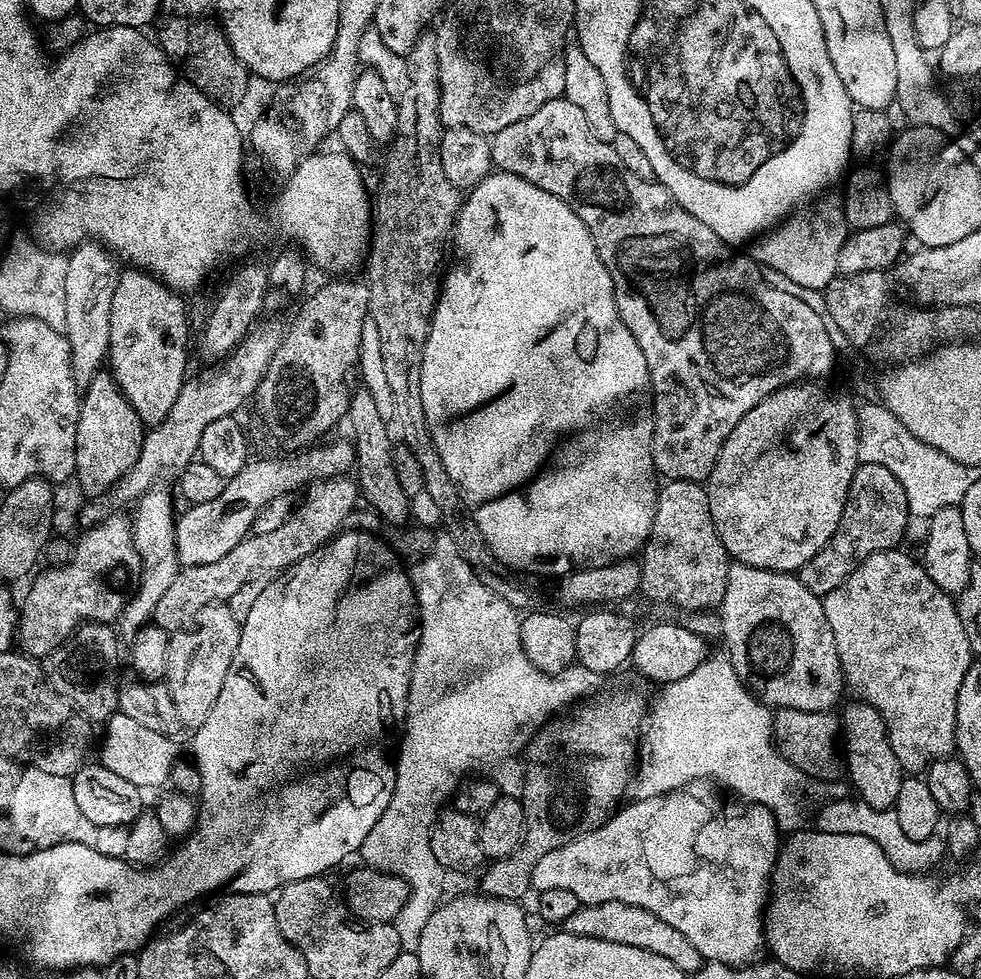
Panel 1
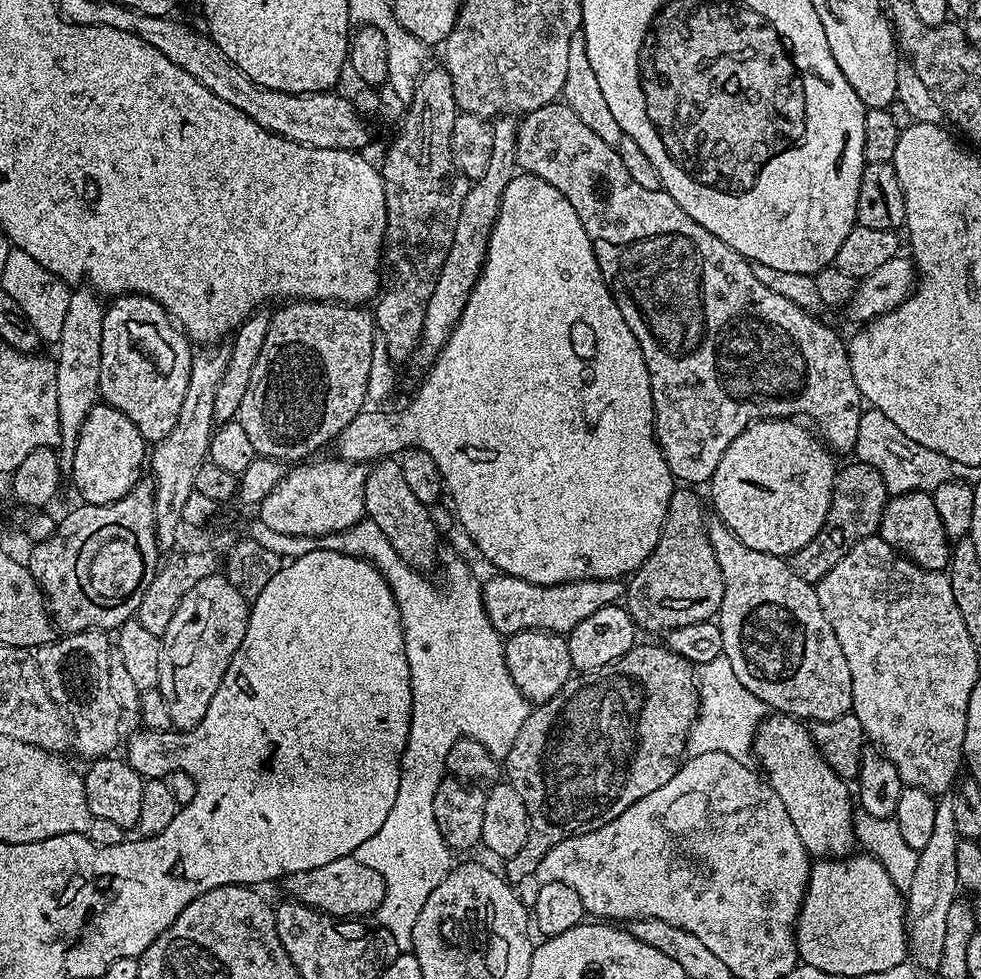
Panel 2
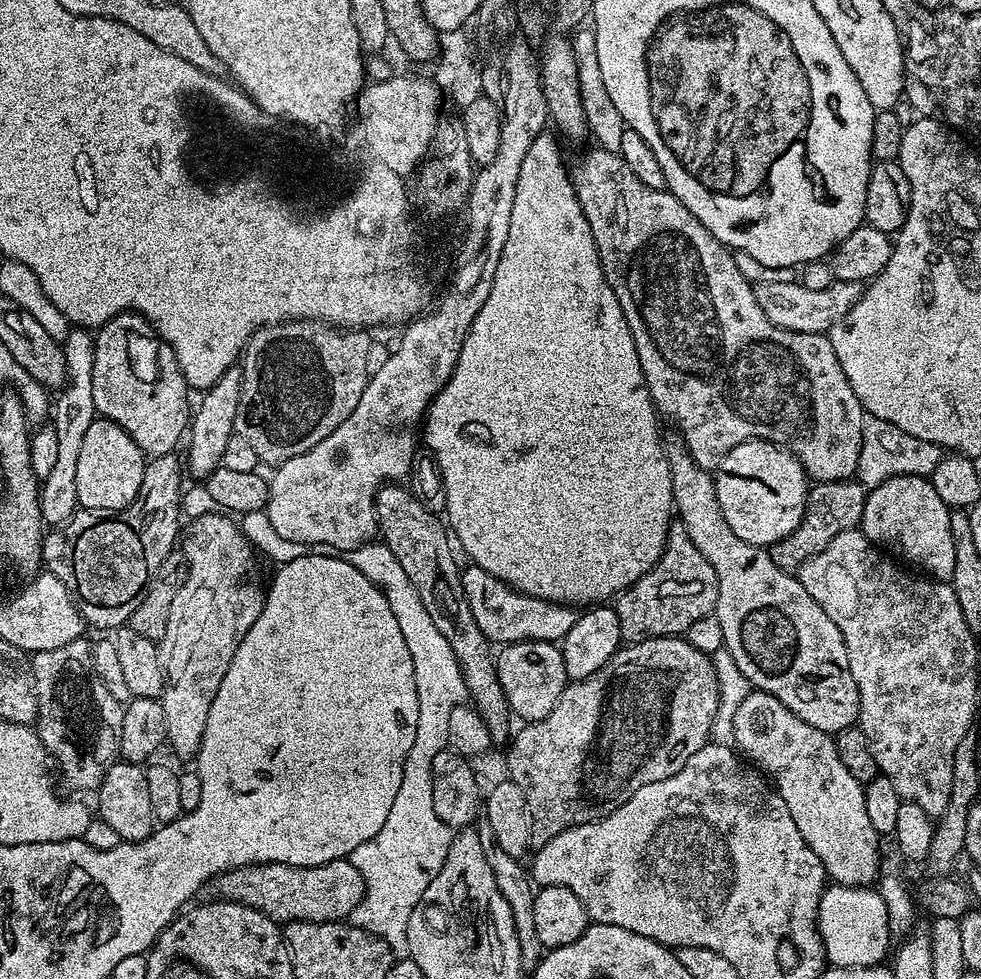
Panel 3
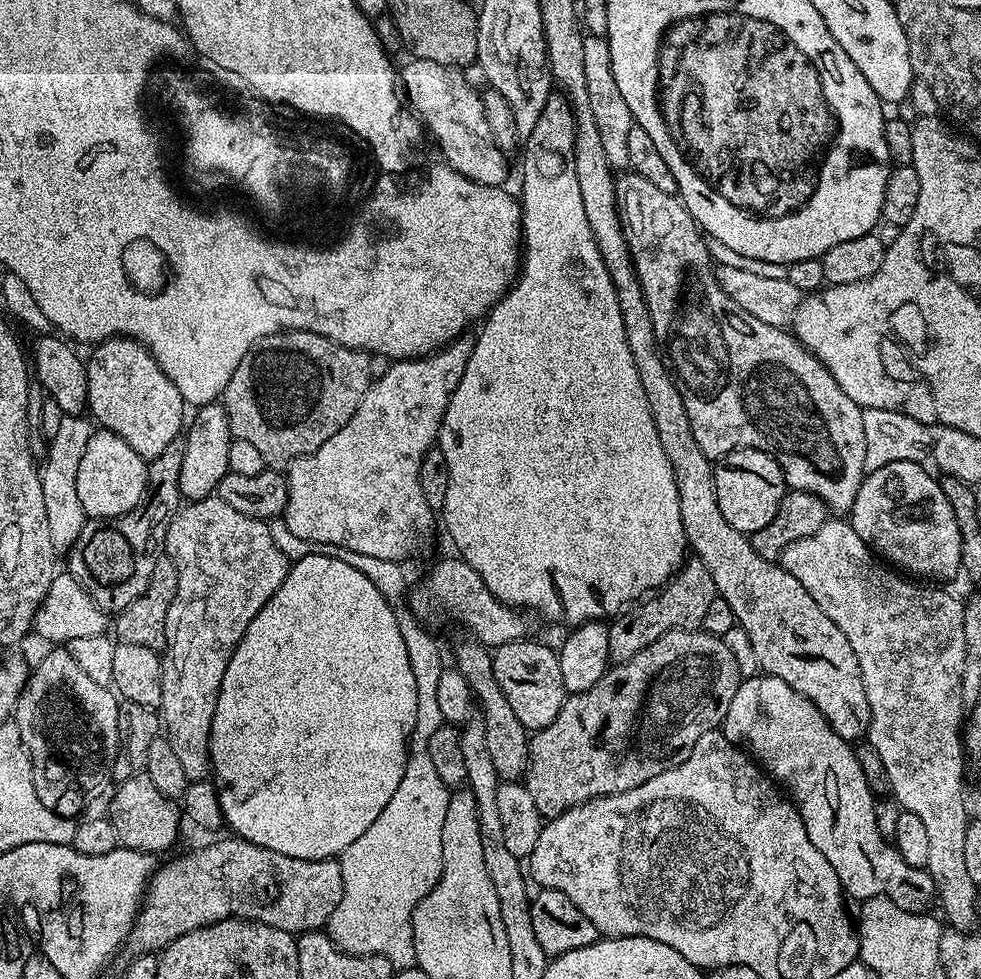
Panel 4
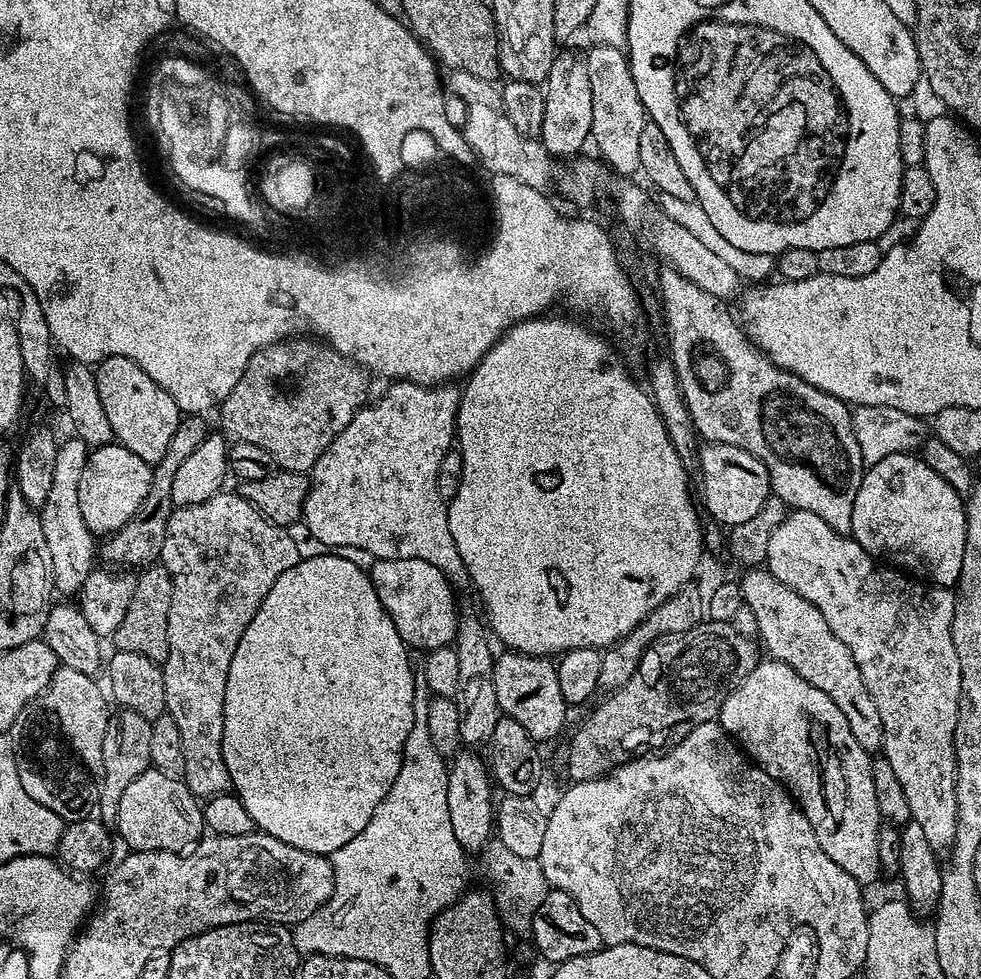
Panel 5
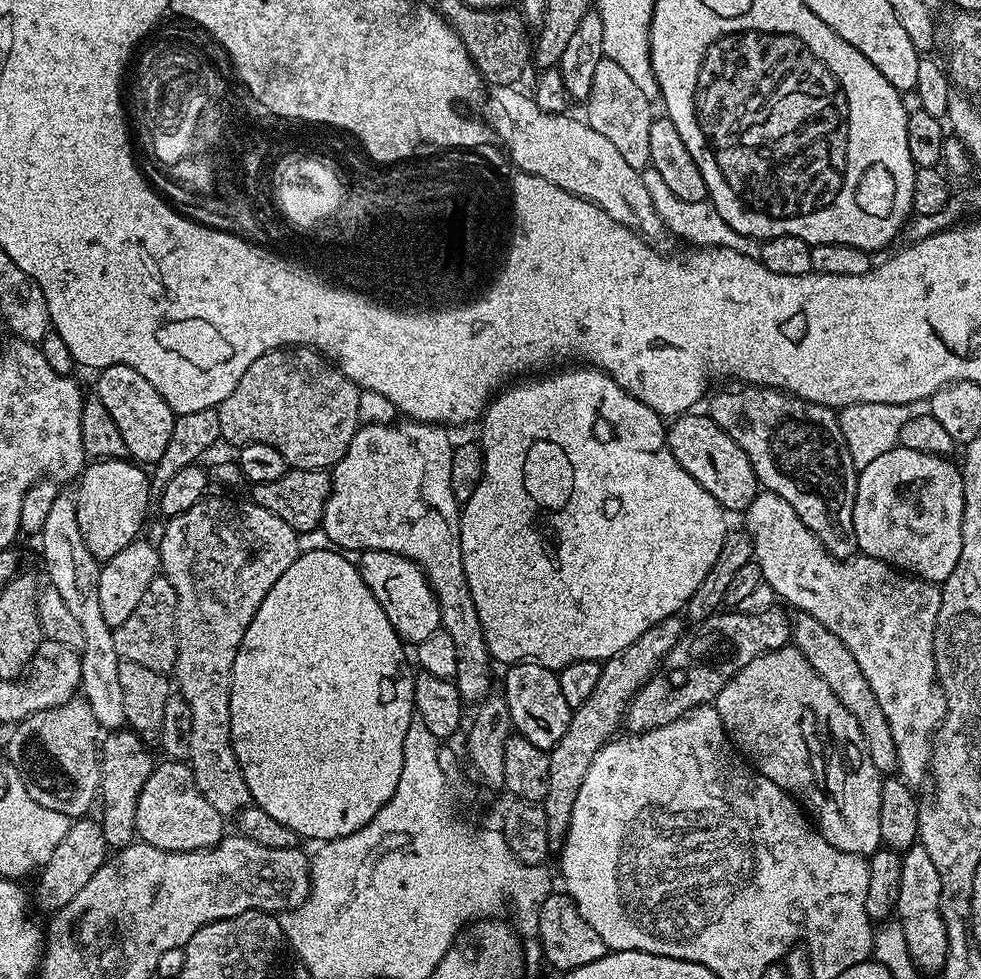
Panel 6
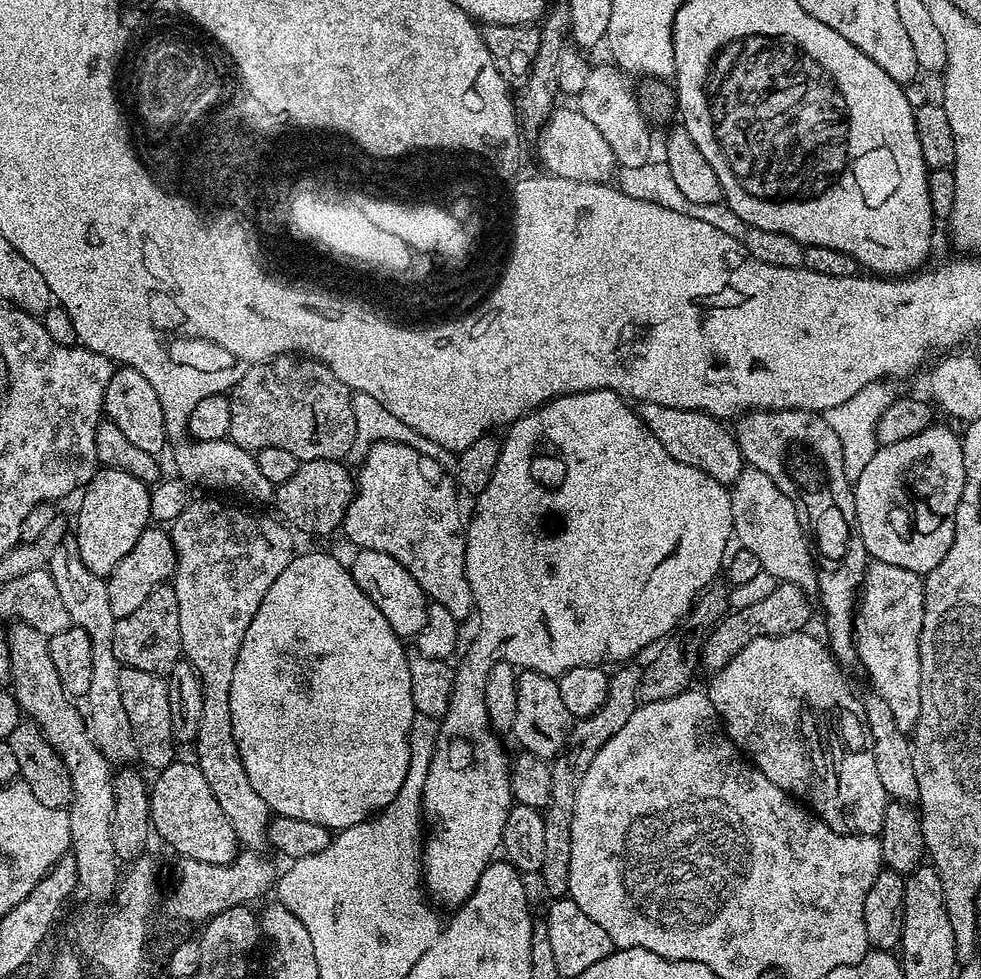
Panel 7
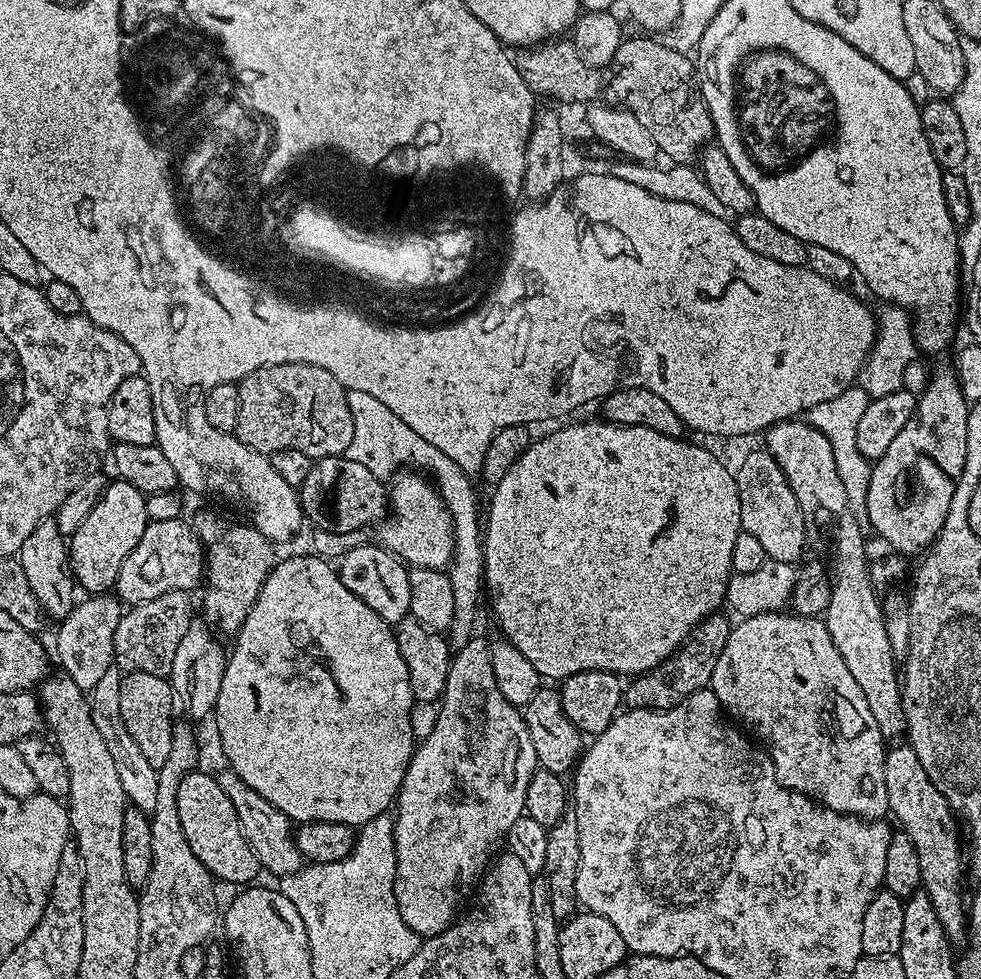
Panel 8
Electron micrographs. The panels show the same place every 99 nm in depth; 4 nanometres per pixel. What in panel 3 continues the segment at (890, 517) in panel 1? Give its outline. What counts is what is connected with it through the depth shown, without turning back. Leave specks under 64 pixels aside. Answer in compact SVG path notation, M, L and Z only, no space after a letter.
M856 478L813 483L808 489L808 507L804 509L802 522L789 536L774 542L767 549L774 566L795 573L807 560L814 558L814 554L824 550L838 533L855 529L862 518L867 497L864 485Z

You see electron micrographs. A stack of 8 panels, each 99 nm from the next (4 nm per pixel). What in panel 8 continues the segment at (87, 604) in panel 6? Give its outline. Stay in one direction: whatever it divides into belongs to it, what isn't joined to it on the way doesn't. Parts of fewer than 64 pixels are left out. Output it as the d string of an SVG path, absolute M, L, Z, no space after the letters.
M113 667L102 676L97 686L92 688L89 697L91 717L94 719L98 734L105 740L105 745L109 749L110 758L113 759L118 778L121 779L125 799L133 807L150 816L158 802L158 770L143 756L142 750L136 745L122 720L122 710L119 705L121 678L121 671Z

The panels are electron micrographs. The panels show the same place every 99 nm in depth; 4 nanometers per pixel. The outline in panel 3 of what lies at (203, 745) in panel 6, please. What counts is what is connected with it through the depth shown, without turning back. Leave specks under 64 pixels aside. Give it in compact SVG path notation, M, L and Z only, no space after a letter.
M211 511L198 517L189 528L187 525L183 533L182 551L188 564L188 575L178 594L174 594L170 622L166 622L166 634L162 634L158 642L158 662L164 671L164 690L159 702L162 710L166 710L166 744L169 749L172 747L174 755L188 761L202 746L206 718L210 718L210 706L214 706L218 686L222 686L222 678L226 678L226 669L234 659L234 650L238 650L242 638L246 638L246 630L250 630L258 614L262 614L266 595L265 589L252 581L251 572L256 568L258 556L239 523L231 515Z

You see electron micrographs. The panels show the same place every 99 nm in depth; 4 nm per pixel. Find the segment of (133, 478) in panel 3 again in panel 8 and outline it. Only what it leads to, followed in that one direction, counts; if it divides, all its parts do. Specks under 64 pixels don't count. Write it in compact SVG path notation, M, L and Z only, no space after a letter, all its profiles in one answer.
M119 478L113 479L105 487L98 498L94 510L86 514L86 518L74 530L67 541L68 563L72 566L72 575L81 589L88 594L104 594L115 589L118 570L122 570L122 562L138 546L138 538L142 538L142 530L146 530L149 519L146 514L144 493L139 492L130 482Z

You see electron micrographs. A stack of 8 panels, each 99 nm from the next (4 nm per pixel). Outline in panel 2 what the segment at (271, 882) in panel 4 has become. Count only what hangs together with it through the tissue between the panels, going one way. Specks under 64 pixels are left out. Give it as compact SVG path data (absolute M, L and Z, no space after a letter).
M355 855L326 862L326 866L316 866L314 870L290 874L284 877L282 887L300 904L341 918L364 918L367 912L368 915L375 913L382 906L382 898L386 898L386 882L382 880L382 874L370 870L370 866L362 866Z

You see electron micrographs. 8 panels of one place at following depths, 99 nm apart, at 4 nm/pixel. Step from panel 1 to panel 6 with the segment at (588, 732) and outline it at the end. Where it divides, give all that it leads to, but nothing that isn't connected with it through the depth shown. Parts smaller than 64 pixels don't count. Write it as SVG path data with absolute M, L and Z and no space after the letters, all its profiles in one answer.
M771 606L761 613L720 610L708 619L699 621L695 625L696 633L675 644L660 661L647 684L634 694L626 713L627 731L632 734L648 732L651 728L674 722L701 704L712 704L722 686L726 686L726 682L730 682L730 678L734 678L742 666L763 652L785 647L792 639L792 626L790 616L787 616L789 613L780 608Z

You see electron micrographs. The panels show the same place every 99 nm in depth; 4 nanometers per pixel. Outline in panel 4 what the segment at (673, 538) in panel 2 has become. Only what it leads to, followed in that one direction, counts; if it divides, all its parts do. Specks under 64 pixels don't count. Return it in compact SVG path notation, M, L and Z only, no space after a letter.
M692 558L681 564L679 572L663 588L641 599L635 606L621 611L617 615L621 616L608 624L611 663L626 663L631 656L638 654L638 650L646 650L650 642L654 642L667 632L679 628L699 629L710 610L710 602L714 602L716 596L714 578L710 578L710 570L706 570L706 566L702 566L700 560Z

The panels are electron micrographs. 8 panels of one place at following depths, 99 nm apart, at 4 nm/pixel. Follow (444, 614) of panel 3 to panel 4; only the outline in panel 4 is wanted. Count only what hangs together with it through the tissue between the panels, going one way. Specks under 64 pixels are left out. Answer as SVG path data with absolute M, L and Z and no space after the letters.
M468 638L456 648L454 667L466 678L471 688L475 703L478 705L478 714L484 720L486 730L486 750L494 762L494 770L498 770L501 781L520 782L528 775L528 741L529 729L518 722L514 710L510 710L510 702L506 702L506 694L502 694L502 686L494 678L492 652L480 643L479 639Z

